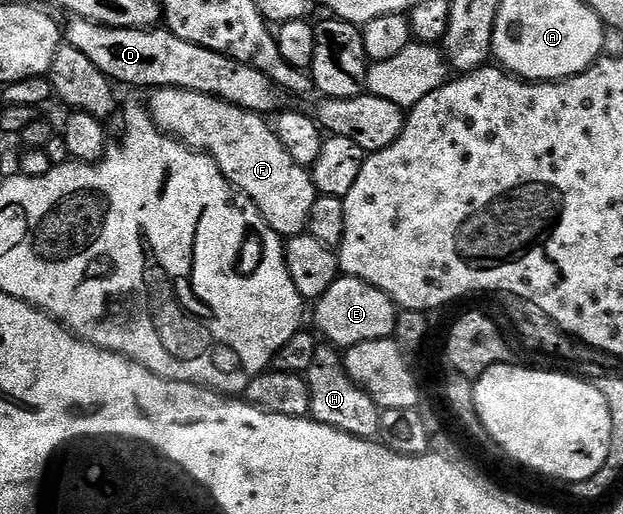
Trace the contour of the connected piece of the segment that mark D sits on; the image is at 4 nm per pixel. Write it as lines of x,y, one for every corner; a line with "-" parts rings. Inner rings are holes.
71,16
69,20
70,22
65,22
64,25
65,44
76,47
76,51
80,51
80,55
85,55
93,65
100,67
100,71
104,76
110,78
111,82
118,84
119,81
122,85
135,85
138,89
146,89
145,91
187,89
219,97
221,101
227,101
241,109
263,115
270,115
270,112
273,114
279,108
279,106
277,107
278,96
280,96
278,86
269,77
264,76
259,69
247,62
237,61
231,57
225,57
222,53
200,47
196,43
188,43
165,27
129,29
128,27
101,25
90,21
87,17

